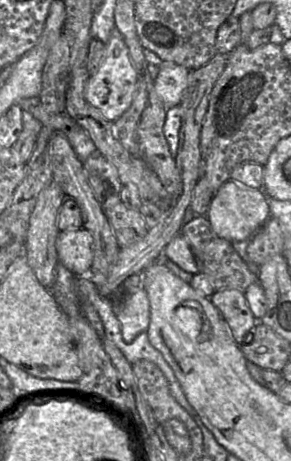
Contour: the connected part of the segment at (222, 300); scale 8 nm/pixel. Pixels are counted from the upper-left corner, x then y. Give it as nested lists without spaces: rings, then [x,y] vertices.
[[[235,289],[215,291],[209,298],[225,321],[234,341],[242,345],[244,336],[258,322],[244,293]]]

